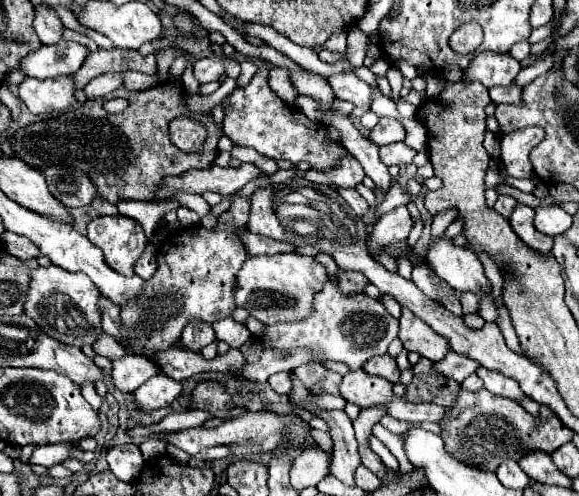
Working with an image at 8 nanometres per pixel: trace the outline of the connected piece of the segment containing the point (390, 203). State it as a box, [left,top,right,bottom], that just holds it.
[376,178,412,216]

